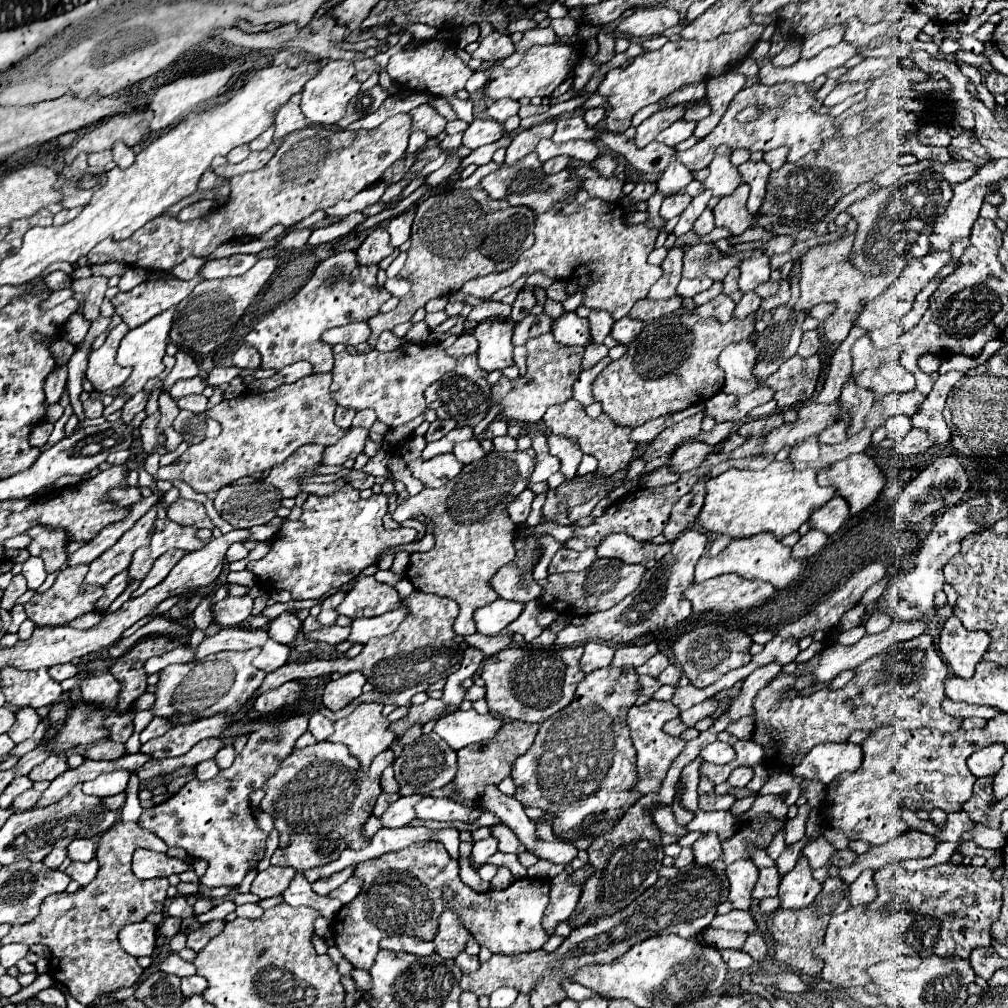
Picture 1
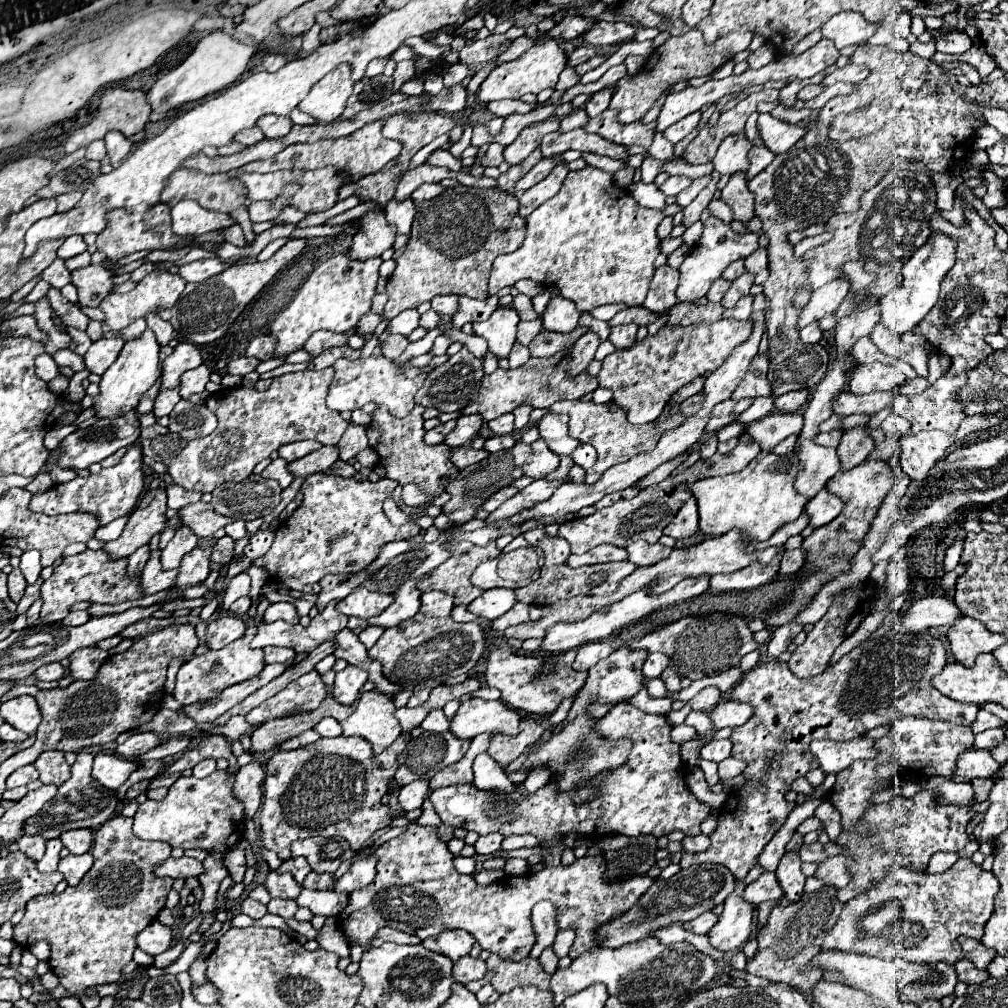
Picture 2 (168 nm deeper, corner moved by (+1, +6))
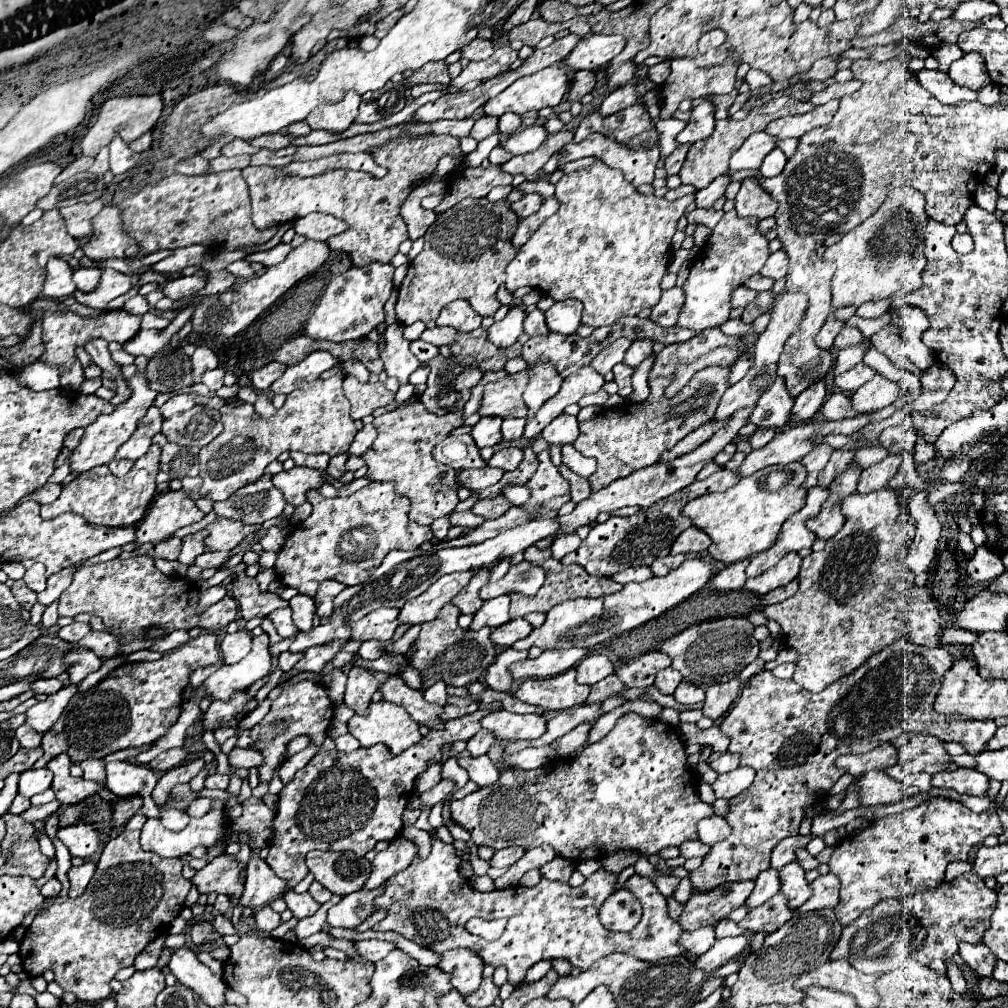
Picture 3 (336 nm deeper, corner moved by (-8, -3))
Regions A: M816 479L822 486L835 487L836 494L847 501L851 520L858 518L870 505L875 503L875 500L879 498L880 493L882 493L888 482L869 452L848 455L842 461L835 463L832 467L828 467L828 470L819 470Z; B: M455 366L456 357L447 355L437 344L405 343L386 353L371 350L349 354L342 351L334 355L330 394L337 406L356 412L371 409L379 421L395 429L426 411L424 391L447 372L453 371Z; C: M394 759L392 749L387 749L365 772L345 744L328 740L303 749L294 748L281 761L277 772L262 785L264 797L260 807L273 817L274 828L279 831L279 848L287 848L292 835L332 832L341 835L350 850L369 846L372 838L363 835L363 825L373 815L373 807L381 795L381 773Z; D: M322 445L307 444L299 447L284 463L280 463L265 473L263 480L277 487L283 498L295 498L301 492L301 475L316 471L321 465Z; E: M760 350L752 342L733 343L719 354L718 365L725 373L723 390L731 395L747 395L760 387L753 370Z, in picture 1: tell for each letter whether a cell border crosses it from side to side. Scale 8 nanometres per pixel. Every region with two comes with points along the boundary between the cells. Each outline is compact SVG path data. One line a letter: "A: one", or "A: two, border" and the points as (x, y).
A: one
B: one
C: one
D: one
E: one

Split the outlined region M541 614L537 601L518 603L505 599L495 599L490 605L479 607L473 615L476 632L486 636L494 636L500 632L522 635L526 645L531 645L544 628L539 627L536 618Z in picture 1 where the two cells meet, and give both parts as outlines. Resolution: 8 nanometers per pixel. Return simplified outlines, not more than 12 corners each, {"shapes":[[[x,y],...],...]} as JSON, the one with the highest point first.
{"shapes":[[[495,599],[473,615],[476,632],[504,632],[524,603]],[[524,603],[521,615],[504,632],[519,633],[526,645],[544,631],[536,623],[540,605]]]}

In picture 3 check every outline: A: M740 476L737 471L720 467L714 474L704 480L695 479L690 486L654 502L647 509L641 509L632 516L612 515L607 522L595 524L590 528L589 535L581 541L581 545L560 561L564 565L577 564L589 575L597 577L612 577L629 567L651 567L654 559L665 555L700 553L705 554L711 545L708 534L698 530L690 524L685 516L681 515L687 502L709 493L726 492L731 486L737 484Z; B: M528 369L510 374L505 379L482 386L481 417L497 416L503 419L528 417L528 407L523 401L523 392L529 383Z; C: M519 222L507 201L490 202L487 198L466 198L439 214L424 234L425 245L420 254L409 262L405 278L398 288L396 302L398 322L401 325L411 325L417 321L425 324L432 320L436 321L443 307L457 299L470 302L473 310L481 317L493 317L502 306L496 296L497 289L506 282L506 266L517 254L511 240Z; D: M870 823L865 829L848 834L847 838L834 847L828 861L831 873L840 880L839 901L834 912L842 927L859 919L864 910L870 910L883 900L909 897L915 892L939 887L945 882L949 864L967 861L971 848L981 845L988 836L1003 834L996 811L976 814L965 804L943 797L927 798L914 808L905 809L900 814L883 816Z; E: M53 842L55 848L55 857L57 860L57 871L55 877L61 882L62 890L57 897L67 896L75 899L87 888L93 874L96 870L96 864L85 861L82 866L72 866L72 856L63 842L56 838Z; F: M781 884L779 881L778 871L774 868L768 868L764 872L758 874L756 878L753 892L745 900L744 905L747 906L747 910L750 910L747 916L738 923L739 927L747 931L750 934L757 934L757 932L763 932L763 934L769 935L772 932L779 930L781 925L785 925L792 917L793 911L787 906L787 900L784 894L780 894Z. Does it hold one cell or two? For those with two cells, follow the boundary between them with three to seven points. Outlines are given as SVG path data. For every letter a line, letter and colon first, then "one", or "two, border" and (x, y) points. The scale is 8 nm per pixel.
A: two, border (691, 525), (674, 540), (670, 546), (670, 552)
B: one
C: one
D: one
E: two, border (73, 866), (66, 872), (69, 884), (68, 894)
F: two, border (779, 893), (777, 892), (750, 910)

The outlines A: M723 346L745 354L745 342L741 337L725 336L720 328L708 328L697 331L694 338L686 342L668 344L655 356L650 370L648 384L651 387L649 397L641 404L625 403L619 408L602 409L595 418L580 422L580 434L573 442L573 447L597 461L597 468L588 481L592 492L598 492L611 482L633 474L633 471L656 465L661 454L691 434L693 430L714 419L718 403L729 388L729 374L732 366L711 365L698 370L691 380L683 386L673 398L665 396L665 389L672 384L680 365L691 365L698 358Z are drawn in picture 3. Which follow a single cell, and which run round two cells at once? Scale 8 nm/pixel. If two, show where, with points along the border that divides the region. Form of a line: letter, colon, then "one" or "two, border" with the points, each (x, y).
A: one

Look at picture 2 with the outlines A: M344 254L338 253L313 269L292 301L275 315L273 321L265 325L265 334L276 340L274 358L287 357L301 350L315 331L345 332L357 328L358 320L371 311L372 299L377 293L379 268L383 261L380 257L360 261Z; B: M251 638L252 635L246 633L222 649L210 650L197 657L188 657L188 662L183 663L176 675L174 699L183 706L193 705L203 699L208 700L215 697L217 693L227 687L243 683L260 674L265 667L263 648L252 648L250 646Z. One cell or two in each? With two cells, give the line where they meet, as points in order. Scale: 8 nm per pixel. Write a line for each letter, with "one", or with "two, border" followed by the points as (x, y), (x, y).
A: one
B: one

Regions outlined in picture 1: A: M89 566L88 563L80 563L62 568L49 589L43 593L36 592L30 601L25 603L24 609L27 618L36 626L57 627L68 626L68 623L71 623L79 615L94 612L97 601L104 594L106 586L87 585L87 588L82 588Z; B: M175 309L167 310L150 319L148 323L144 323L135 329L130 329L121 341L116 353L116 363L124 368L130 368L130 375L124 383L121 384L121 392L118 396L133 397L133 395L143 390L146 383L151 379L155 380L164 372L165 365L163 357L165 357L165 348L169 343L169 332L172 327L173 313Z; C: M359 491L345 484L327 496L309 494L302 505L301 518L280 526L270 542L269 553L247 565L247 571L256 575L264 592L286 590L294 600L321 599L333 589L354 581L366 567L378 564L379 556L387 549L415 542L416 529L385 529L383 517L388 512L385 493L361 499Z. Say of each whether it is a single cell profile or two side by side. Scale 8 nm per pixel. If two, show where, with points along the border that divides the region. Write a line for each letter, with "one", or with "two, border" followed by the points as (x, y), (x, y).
A: one
B: one
C: one

